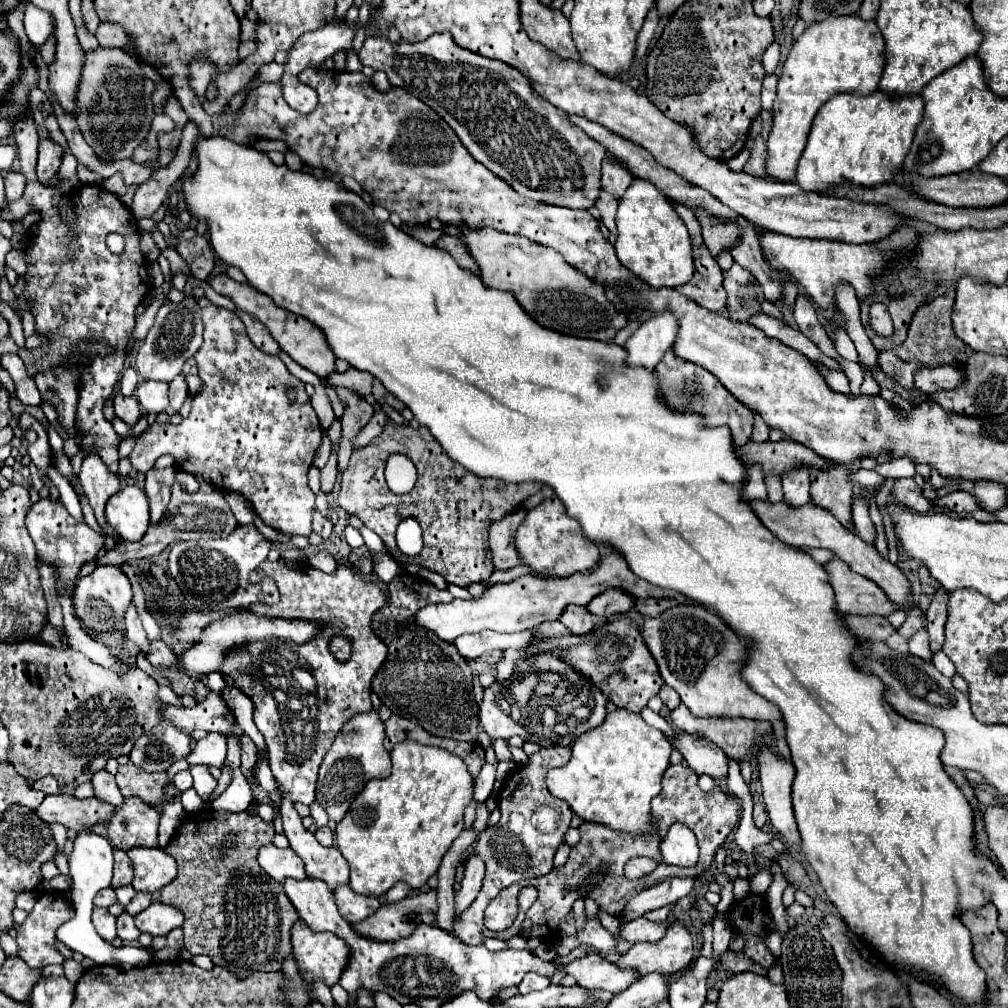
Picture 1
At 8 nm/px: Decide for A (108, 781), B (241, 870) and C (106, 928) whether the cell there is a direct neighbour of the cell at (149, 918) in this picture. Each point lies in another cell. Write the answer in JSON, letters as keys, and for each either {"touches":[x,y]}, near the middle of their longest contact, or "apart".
{"A":"apart","B":{"touches":[176,908]},"C":"apart"}

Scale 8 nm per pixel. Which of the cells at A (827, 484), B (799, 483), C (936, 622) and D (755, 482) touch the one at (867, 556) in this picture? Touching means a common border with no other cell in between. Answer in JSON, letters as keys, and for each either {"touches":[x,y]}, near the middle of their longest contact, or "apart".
{"A":{"touches":[833,515]},"B":{"touches":[795,505]},"C":"apart","D":{"touches":[762,501]}}

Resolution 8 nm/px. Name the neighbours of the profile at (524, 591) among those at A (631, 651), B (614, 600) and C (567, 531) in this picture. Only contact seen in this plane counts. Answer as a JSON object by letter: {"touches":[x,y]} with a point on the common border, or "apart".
{"A":{"touches":[544,621]},"B":{"touches":[613,588]},"C":{"touches":[575,573]}}

